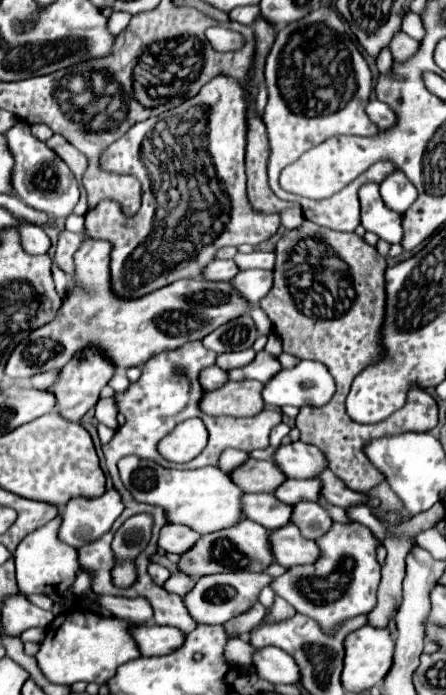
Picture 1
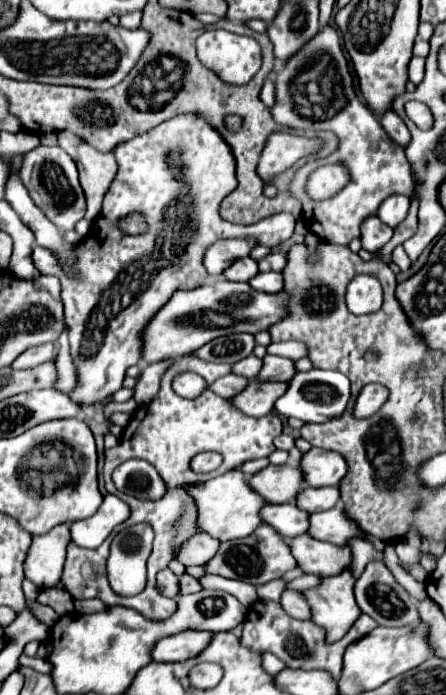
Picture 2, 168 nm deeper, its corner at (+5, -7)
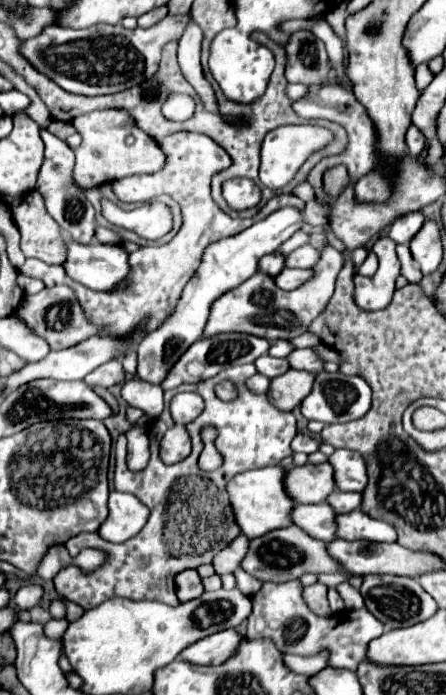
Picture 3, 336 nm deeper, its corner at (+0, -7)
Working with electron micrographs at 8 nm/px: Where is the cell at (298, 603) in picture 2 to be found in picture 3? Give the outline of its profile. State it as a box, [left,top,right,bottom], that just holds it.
[304,583,332,615]

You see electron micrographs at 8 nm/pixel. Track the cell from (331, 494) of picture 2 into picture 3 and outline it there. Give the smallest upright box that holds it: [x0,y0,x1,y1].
[328,491,362,513]

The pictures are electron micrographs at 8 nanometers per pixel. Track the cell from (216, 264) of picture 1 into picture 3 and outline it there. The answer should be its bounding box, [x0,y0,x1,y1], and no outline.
[260,251,286,277]

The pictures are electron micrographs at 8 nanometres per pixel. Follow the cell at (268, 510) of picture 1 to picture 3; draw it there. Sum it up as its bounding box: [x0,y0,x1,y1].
[292,503,336,541]

